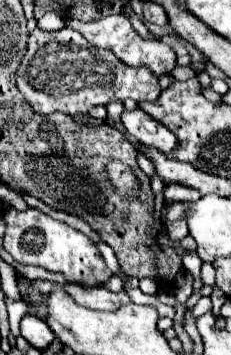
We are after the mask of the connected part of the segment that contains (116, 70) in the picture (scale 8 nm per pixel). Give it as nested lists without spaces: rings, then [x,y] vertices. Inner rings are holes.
[[[68,27],[56,33],[48,33],[42,29],[34,29],[30,33],[26,55],[16,71],[16,87],[26,99],[26,103],[32,107],[32,111],[38,115],[50,115],[54,111],[78,115],[88,113],[96,105],[108,105],[112,101],[134,99],[136,103],[142,103],[142,101],[156,101],[160,95],[160,85],[158,79],[152,75],[152,71],[148,71],[146,67],[124,67],[124,63],[120,63],[120,59],[116,59],[112,51],[88,45],[88,41],[84,41],[84,37],[78,31],[72,31]]]

